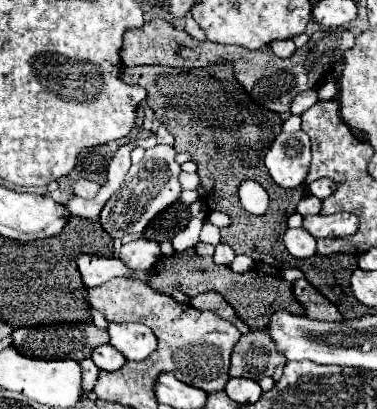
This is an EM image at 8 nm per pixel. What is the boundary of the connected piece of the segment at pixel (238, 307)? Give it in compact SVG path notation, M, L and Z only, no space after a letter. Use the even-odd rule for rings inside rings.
M193 248L173 254L173 256L161 256L155 264L157 276L149 282L155 290L171 294L171 288L181 288L191 298L201 292L219 292L239 314L239 318L251 328L251 330L267 330L267 322L275 310L287 310L291 314L305 316L303 306L293 296L293 284L283 280L281 276L271 276L265 272L249 270L245 274L231 272L229 266L217 266L211 256L199 256Z

